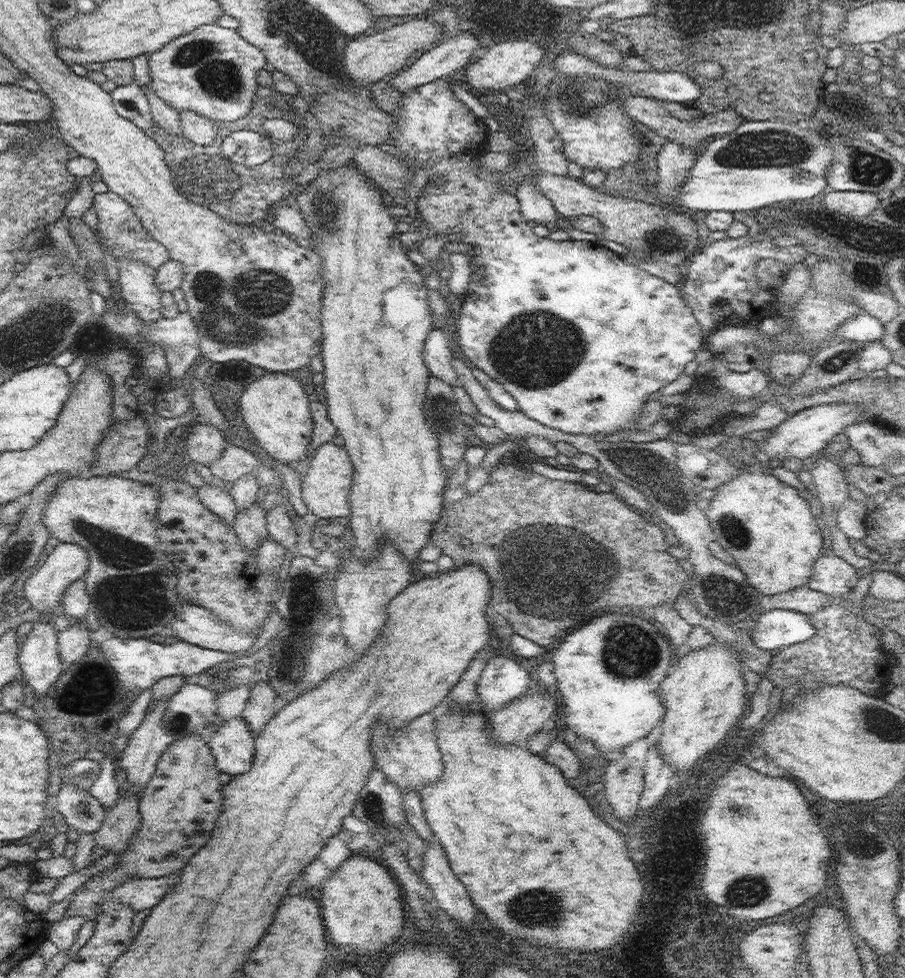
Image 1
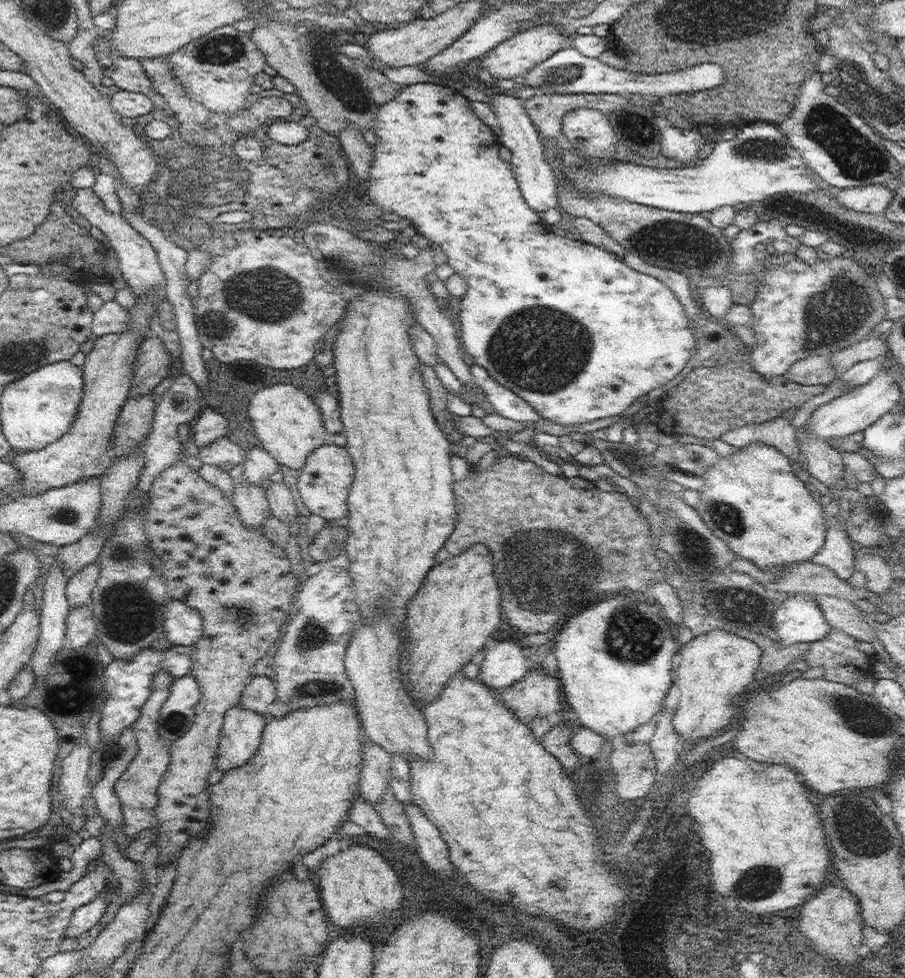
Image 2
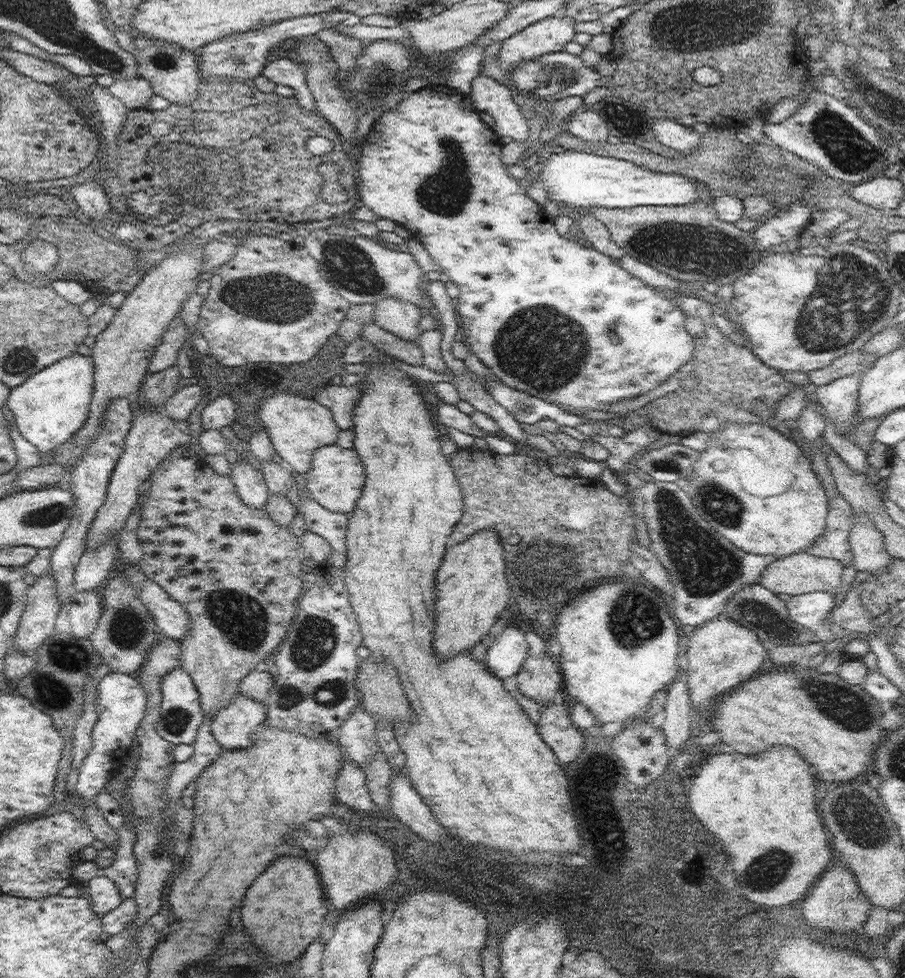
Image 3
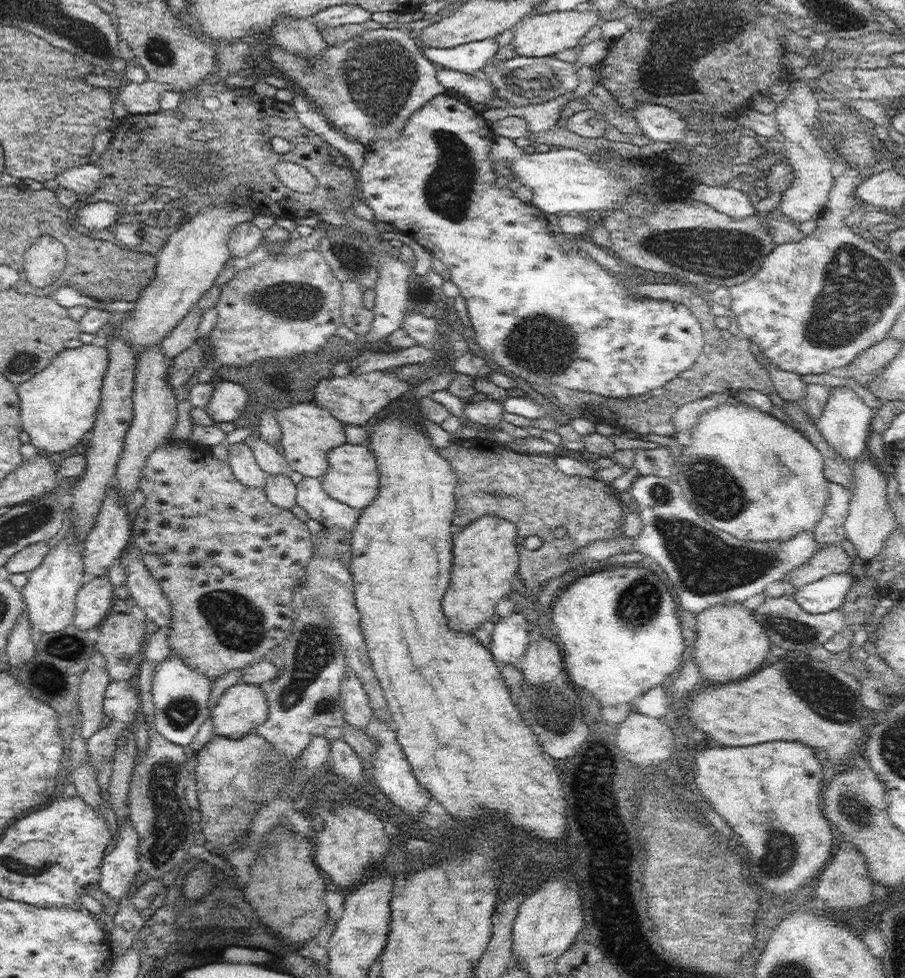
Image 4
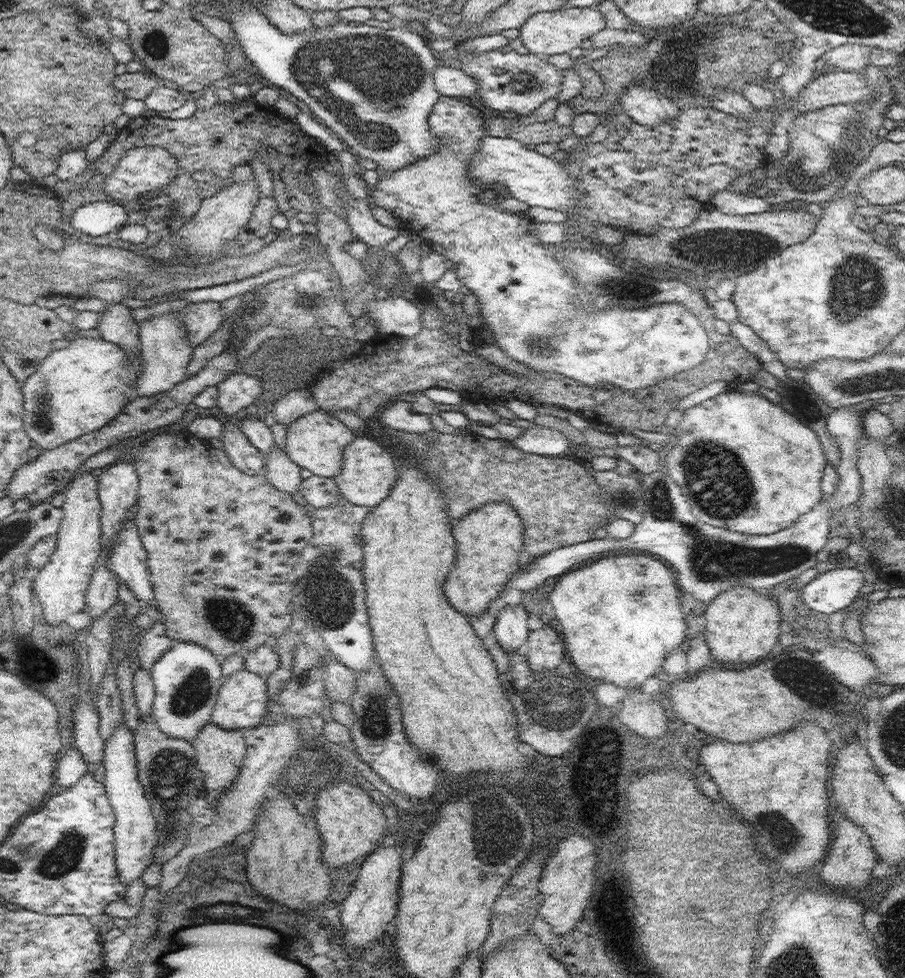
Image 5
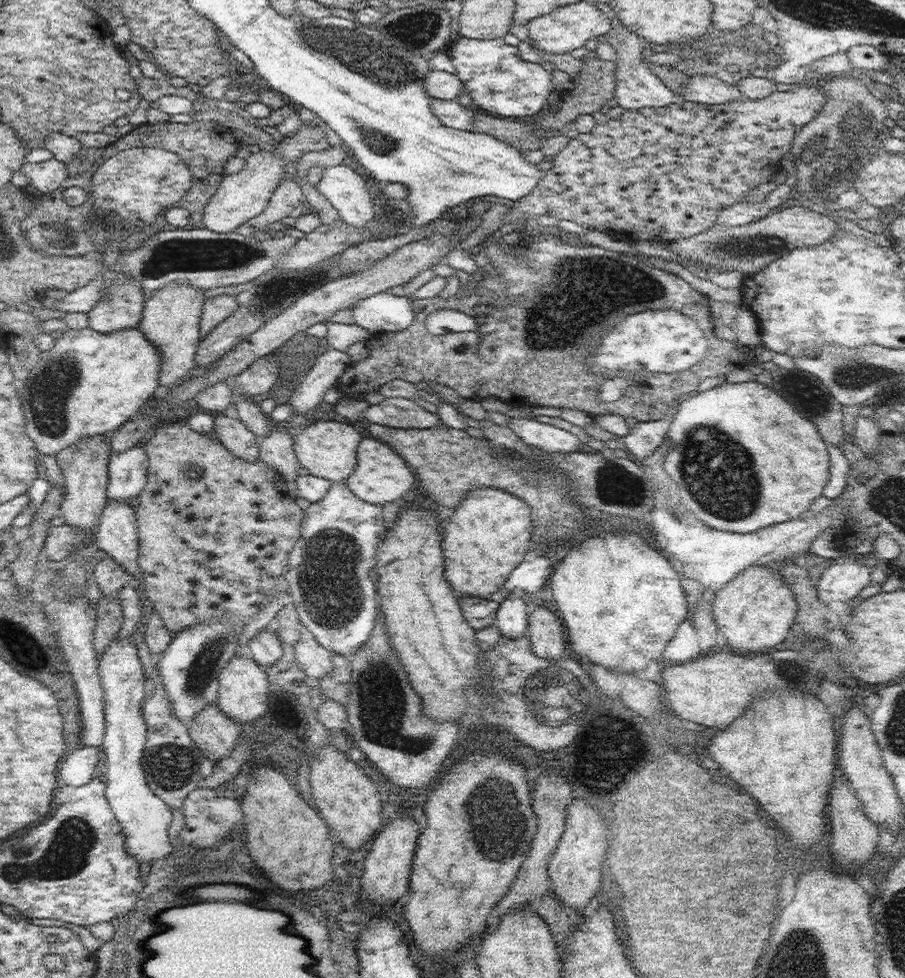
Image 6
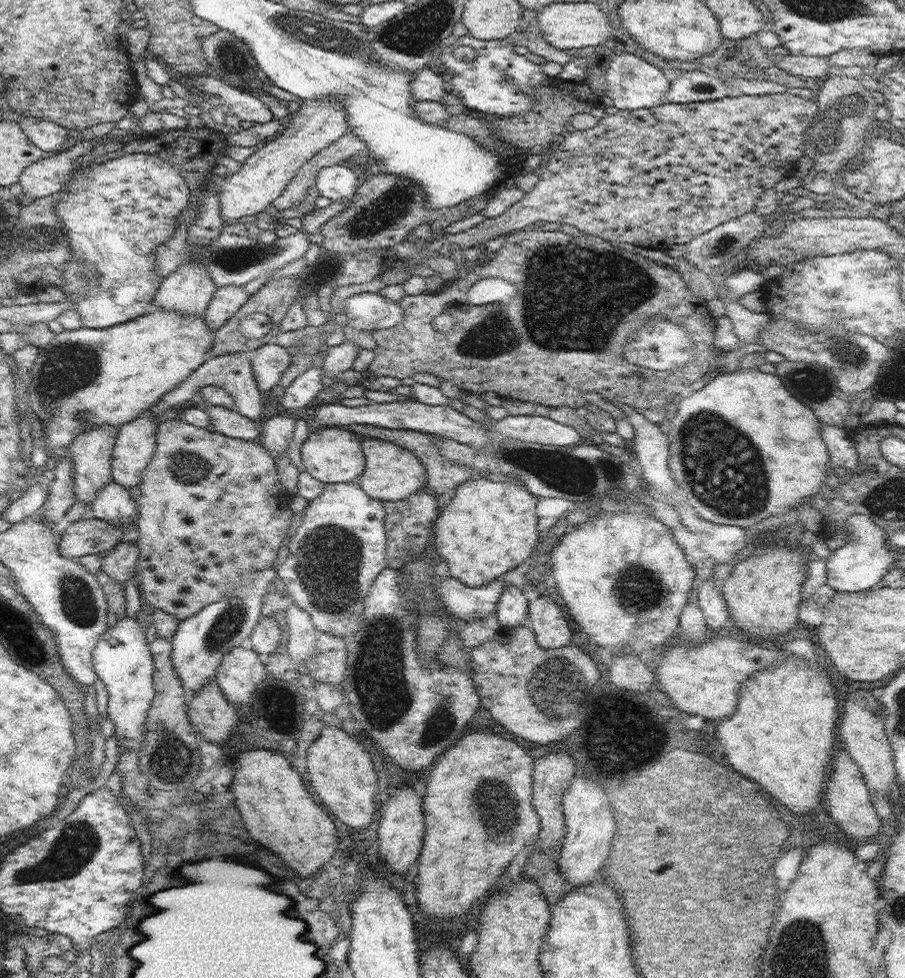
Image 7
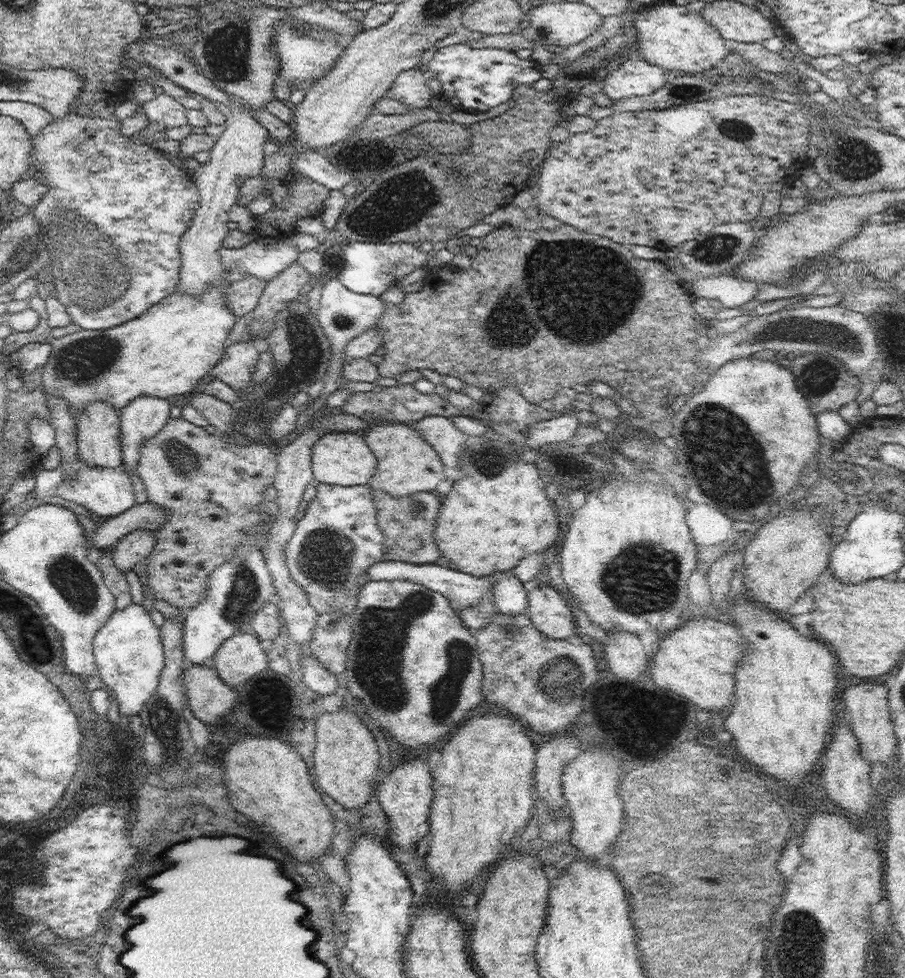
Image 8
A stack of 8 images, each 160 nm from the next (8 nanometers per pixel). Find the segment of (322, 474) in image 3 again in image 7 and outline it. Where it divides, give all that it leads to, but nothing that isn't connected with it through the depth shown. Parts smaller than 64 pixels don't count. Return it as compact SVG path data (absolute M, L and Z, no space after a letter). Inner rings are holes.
M382 439L362 440L365 454L365 469L358 484L372 498L379 501L399 501L420 492L427 484L427 470L422 461L410 450Z

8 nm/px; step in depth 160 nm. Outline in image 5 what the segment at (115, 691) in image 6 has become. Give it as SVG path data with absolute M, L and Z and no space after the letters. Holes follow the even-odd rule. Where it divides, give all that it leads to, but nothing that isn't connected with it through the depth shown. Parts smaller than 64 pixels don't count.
M123 718L115 729L116 732L108 738L108 742L105 742L101 765L105 779L102 783L115 814L115 863L119 874L118 880L129 885L137 878L141 878L144 870L150 866L159 840L156 834L156 818L138 778L134 736Z

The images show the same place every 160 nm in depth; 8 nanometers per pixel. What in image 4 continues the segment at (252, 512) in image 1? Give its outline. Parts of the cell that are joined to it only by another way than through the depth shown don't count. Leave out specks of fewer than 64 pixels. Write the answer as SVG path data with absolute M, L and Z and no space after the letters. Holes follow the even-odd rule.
M243 442L231 445L229 450L229 465L233 470L233 475L247 487L264 489L267 475L262 468L257 465L255 454L251 447Z

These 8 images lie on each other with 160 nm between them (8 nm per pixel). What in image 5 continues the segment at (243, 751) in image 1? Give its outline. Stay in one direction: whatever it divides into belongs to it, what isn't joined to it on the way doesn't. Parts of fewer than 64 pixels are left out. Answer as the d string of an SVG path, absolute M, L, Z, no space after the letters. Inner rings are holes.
M240 670L230 676L227 676L218 689L218 696L215 707L211 714L211 721L216 723L222 730L241 730L250 727L256 727L266 721L269 717L269 694L267 693L267 684L265 678L248 672L248 670Z

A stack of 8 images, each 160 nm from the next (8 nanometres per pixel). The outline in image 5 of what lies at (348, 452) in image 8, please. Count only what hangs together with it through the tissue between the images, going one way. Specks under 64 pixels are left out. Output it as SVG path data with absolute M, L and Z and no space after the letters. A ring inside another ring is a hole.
M320 410L303 414L288 424L287 431L285 448L288 456L302 469L326 478L336 477L342 472L344 447L356 437L340 419Z

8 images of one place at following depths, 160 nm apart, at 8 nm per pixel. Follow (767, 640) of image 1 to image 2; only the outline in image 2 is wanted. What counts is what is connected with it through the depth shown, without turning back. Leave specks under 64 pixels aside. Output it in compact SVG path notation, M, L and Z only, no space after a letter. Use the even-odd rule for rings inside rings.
M792 595L774 610L772 630L777 635L775 641L791 645L820 641L830 635L832 627L814 598Z

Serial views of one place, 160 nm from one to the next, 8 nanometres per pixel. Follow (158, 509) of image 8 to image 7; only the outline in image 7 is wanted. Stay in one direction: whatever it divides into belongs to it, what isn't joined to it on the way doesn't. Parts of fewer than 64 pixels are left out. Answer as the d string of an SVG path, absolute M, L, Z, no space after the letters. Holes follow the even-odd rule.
M95 516L74 521L61 532L59 551L68 558L79 558L86 554L98 554L117 546L129 530L111 525L111 522Z

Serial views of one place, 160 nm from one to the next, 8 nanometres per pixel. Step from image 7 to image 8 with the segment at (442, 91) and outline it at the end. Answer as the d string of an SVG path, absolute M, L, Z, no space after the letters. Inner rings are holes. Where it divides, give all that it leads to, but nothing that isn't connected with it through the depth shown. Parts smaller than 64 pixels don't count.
M405 70L396 77L394 84L389 88L391 97L414 110L429 106L430 99L436 96L426 83L429 78L429 74L421 71Z

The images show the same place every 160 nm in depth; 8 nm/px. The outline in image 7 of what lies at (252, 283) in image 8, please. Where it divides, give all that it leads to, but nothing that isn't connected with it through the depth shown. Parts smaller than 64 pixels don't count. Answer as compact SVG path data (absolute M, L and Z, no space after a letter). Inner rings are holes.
M226 285L217 287L216 292L210 299L208 308L203 313L203 319L210 327L216 331L227 320L234 316L248 302L250 295L244 286Z

